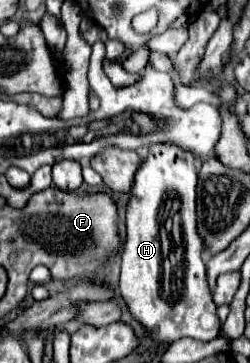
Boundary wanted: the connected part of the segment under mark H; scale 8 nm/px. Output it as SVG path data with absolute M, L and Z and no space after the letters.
M153 143L147 147L141 167L135 173L133 187L127 201L127 239L123 245L119 293L125 299L129 313L151 331L153 339L177 341L181 337L195 337L211 341L219 335L219 317L207 287L205 263L201 259L203 241L197 233L195 215L195 187L197 167L195 155L175 143Z

